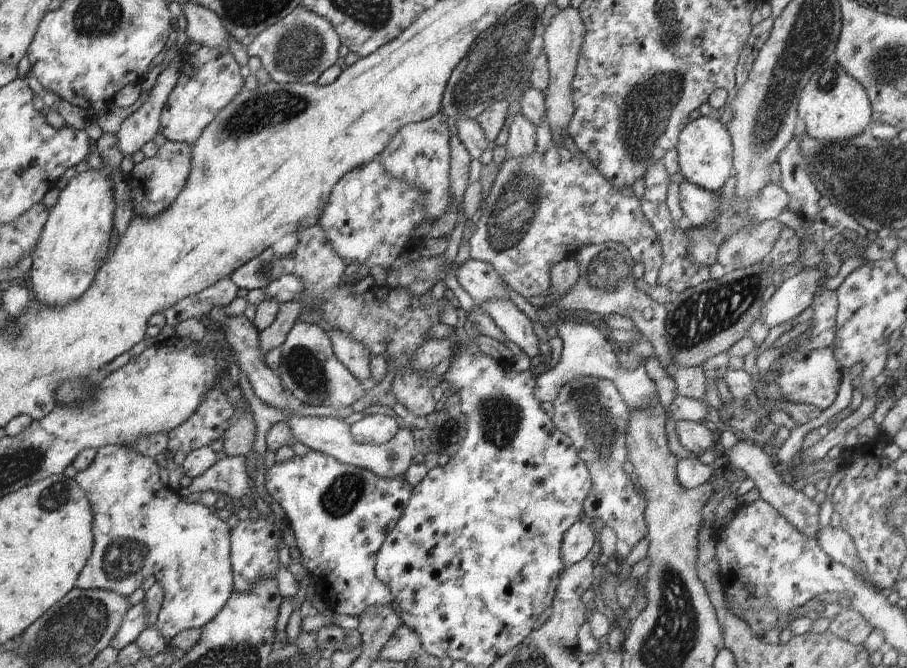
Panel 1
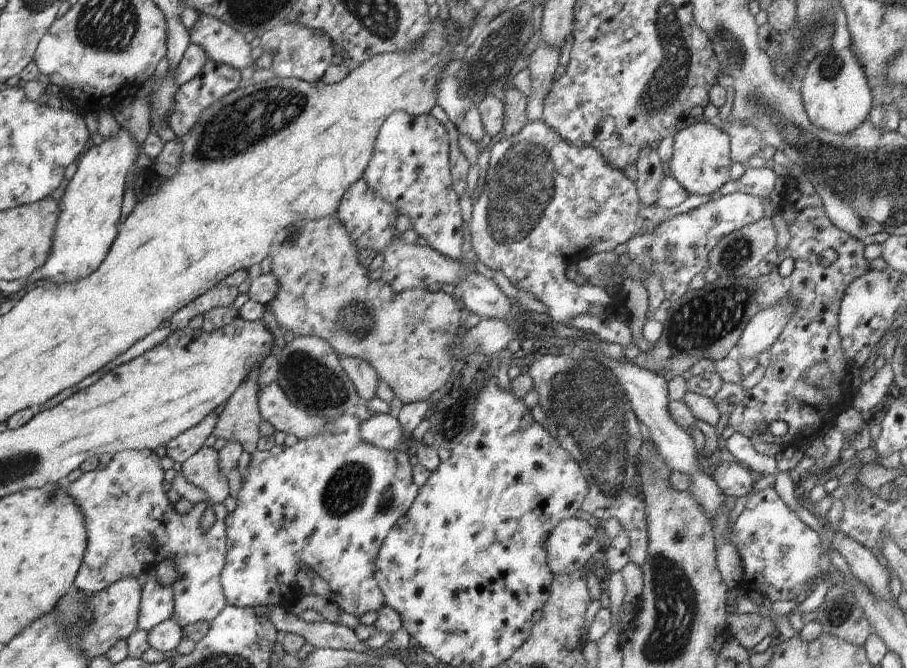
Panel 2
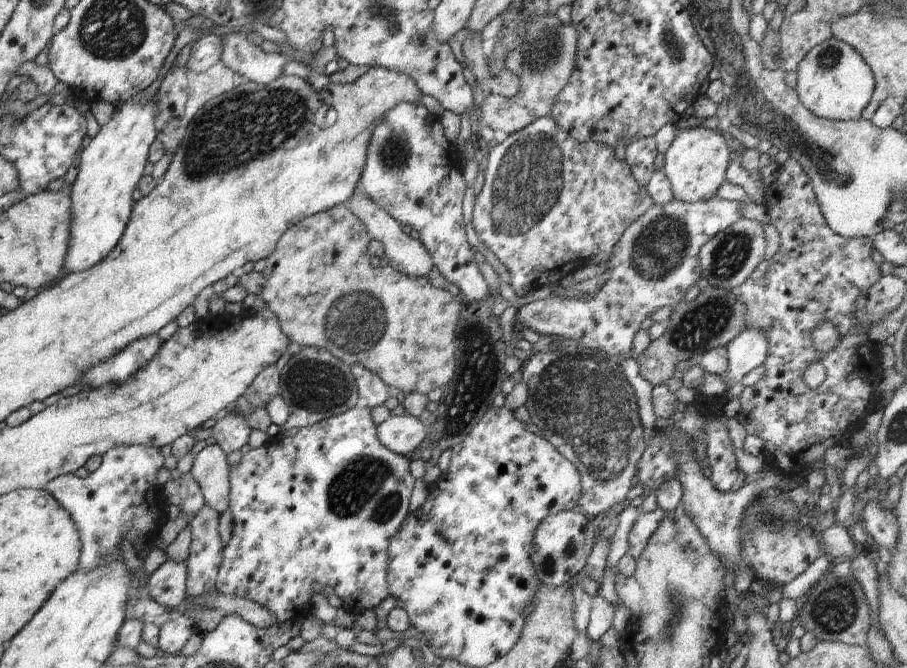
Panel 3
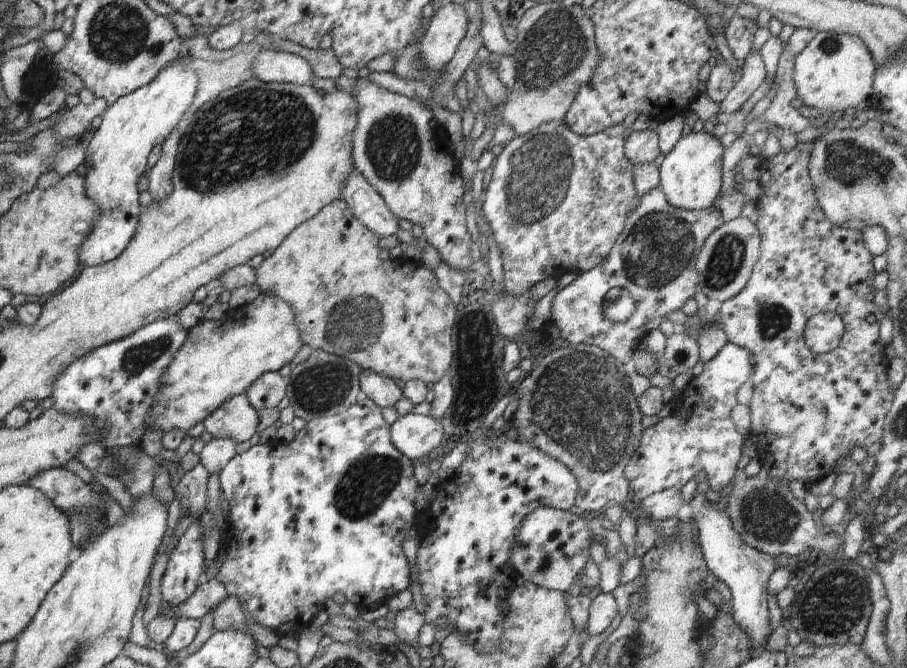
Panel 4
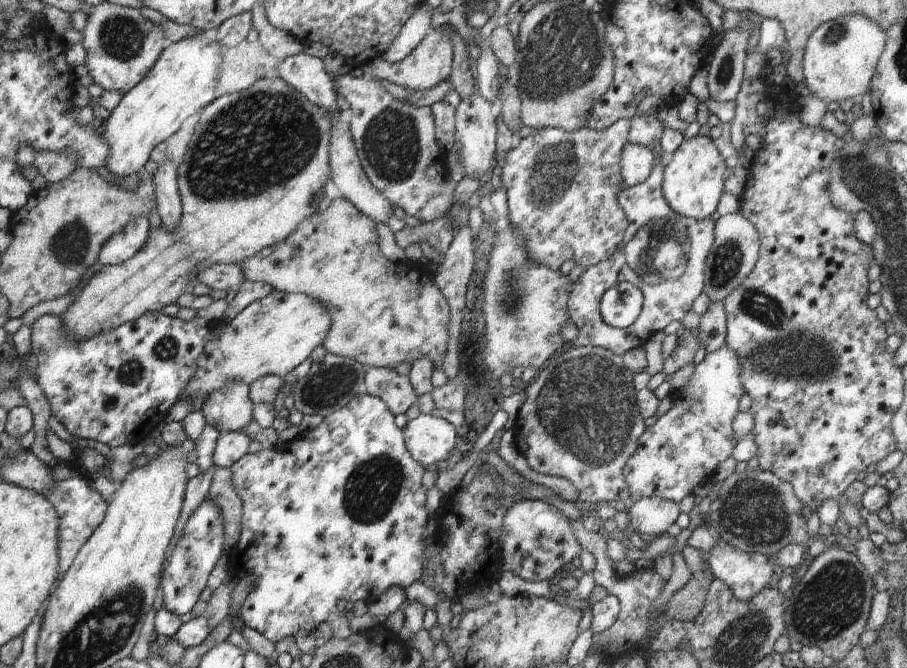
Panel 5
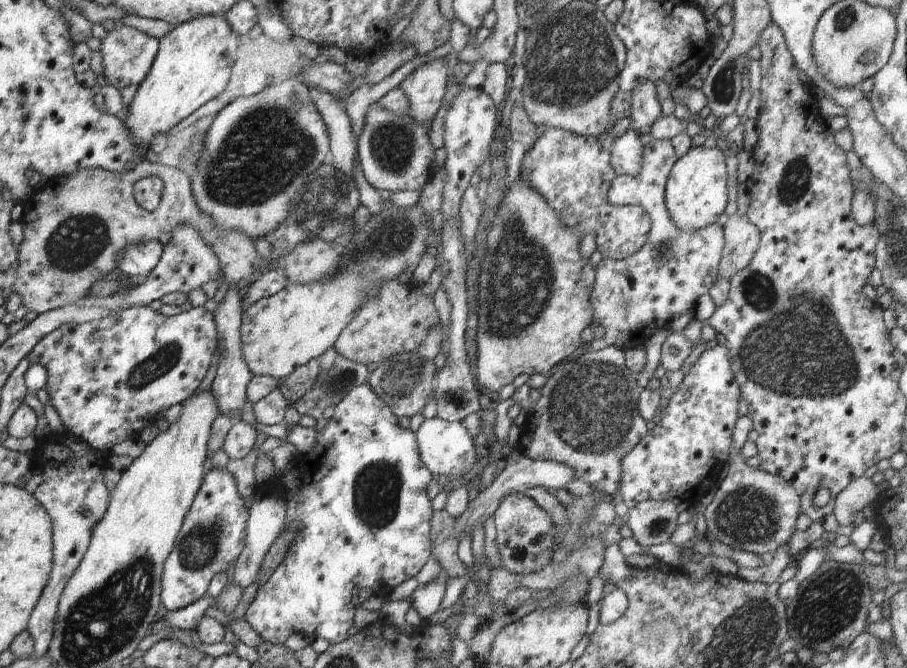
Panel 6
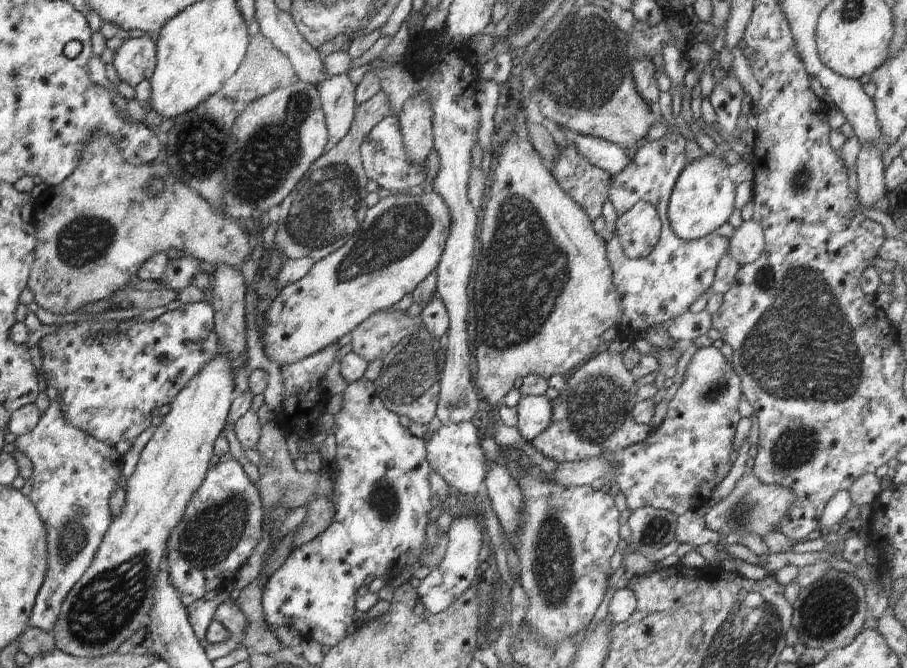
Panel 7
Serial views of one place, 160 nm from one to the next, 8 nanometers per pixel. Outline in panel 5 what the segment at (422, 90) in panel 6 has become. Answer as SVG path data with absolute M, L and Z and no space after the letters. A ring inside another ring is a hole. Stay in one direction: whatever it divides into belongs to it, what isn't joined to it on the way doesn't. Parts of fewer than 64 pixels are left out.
M444 25L438 29L430 28L423 41L400 62L389 63L381 56L372 58L371 62L360 66L363 74L374 77L379 81L388 80L388 82L394 82L394 84L400 84L404 88L412 88L412 90L416 91L432 89L443 80L452 78L454 63L453 44L451 41L451 32L446 26L448 25Z

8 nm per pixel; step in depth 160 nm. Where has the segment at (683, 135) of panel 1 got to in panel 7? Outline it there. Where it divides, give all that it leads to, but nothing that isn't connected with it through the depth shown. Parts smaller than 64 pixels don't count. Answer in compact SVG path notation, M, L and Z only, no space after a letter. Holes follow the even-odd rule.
M704 155L684 166L667 206L672 231L683 240L700 240L728 223L734 212L736 187L729 174L729 165L721 157Z

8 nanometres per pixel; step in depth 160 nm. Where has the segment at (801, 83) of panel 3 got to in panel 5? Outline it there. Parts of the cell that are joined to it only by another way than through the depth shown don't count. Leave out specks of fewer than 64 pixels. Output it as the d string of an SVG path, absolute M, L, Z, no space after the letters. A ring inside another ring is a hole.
M846 15L831 21L826 21L809 36L803 54L803 77L807 89L821 101L842 102L848 98L860 99L871 89L879 56L883 54L887 33L875 22L868 20L864 15Z

